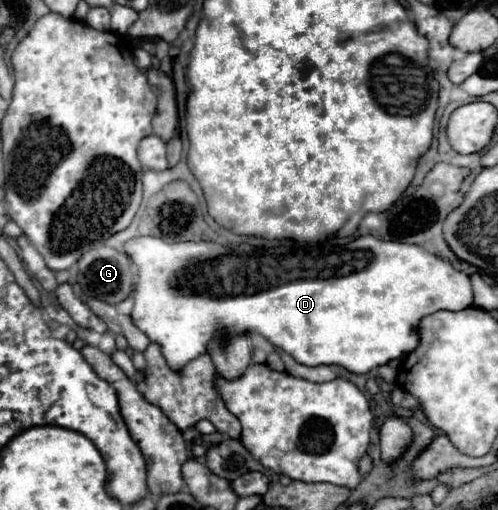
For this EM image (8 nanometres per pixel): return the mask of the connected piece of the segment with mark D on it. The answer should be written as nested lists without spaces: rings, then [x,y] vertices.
[[[139,236],[133,238],[125,244],[125,252],[129,254],[129,258],[133,260],[133,264],[137,266],[137,282],[135,282],[135,292],[133,292],[133,310],[131,310],[131,318],[133,324],[151,340],[157,342],[161,346],[161,354],[165,354],[165,360],[169,362],[169,366],[173,366],[173,370],[181,370],[181,366],[189,364],[193,358],[199,358],[201,354],[207,352],[209,342],[215,340],[215,336],[223,338],[223,344],[233,336],[233,334],[247,334],[247,332],[255,332],[259,336],[263,336],[265,340],[269,340],[275,348],[291,354],[299,364],[305,366],[321,366],[321,364],[337,364],[343,366],[351,372],[357,374],[365,374],[377,366],[387,364],[393,358],[399,358],[401,354],[407,354],[411,350],[417,348],[417,328],[421,318],[425,318],[427,314],[433,314],[437,310],[463,310],[473,306],[473,292],[471,292],[471,280],[467,274],[455,270],[449,262],[437,258],[435,254],[415,246],[415,244],[401,244],[401,242],[385,242],[379,240],[375,236],[359,236],[355,240],[351,240],[349,244],[343,246],[311,246],[311,244],[295,244],[291,240],[283,240],[273,244],[271,248],[255,248],[251,244],[239,244],[235,248],[223,248],[215,242],[177,242],[177,244],[169,244],[161,238],[155,236]]]

